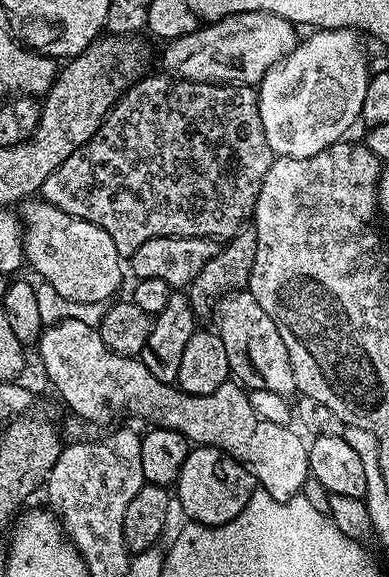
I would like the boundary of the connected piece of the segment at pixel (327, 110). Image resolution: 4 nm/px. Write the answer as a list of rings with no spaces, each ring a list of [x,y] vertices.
[[[321,28],[297,43],[296,49],[281,64],[265,74],[258,85],[258,110],[262,130],[273,157],[310,158],[326,146],[345,139],[360,120],[362,101],[366,99],[366,86],[370,75],[370,55],[364,49],[365,37],[354,28]]]

